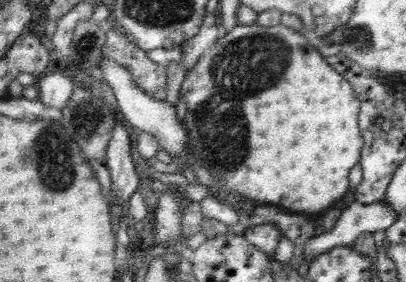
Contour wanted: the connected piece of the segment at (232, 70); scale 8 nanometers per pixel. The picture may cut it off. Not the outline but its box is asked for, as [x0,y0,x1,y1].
[180,23,363,217]

